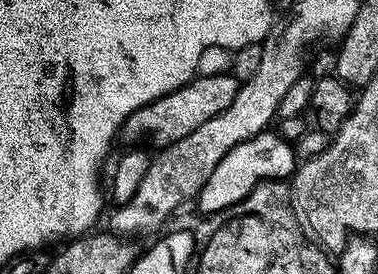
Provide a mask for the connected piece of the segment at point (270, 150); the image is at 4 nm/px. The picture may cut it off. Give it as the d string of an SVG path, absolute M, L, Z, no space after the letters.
M263 130L255 137L235 145L235 149L231 149L231 153L227 153L227 157L223 157L223 161L215 165L215 173L207 177L203 189L196 197L195 206L202 211L202 216L214 215L217 211L243 201L243 197L247 197L251 189L255 189L267 179L288 180L298 166L299 160L294 154L294 144L285 140L276 130Z

